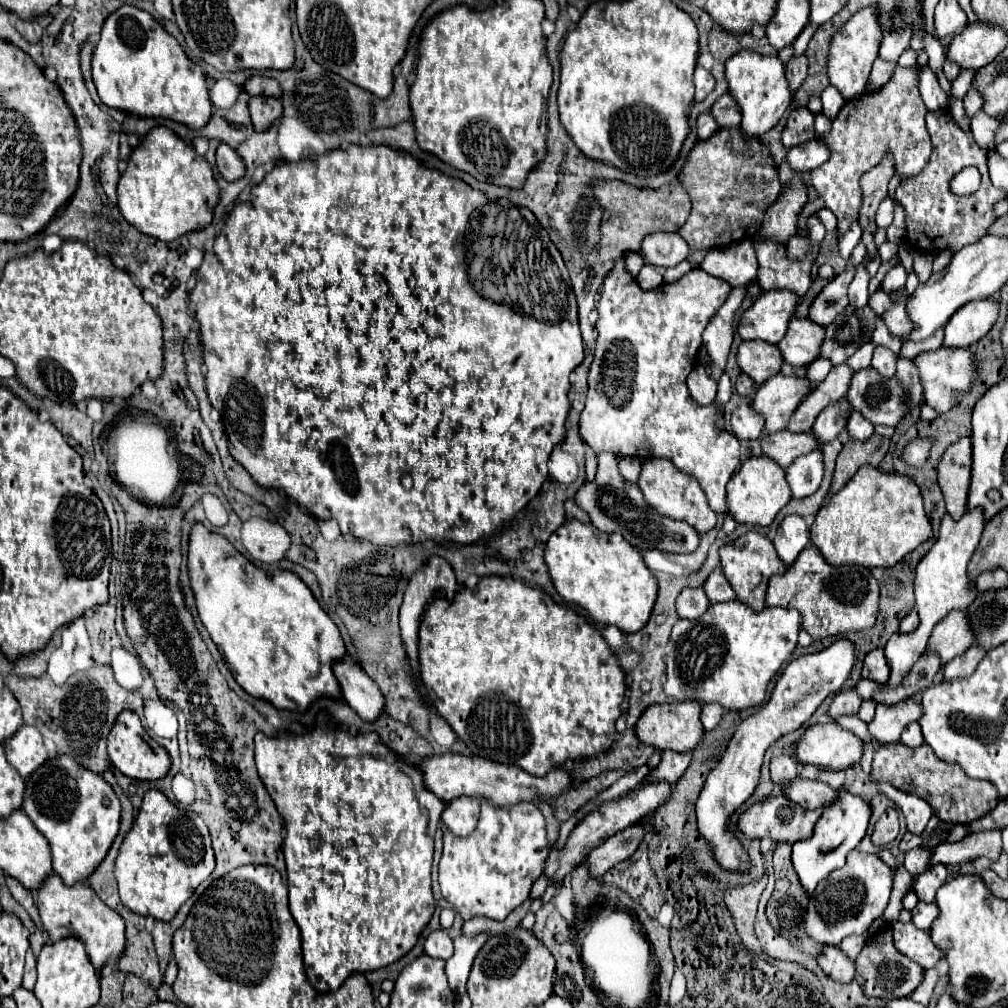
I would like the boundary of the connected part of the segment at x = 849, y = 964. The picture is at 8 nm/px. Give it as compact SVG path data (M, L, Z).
M839 945L823 947L823 951L817 955L817 961L823 971L839 983L849 983L855 977L855 963L839 949Z

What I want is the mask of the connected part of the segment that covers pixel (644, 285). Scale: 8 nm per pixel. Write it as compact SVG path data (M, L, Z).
M645 265L641 269L641 273L637 275L637 283L639 283L641 289L655 289L663 283L663 275L653 265Z

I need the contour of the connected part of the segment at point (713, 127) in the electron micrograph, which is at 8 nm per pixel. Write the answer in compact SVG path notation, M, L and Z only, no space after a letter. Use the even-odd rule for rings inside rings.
M709 111L699 115L699 119L697 119L697 137L699 139L709 139L717 129L719 129L719 123L713 121L713 115Z

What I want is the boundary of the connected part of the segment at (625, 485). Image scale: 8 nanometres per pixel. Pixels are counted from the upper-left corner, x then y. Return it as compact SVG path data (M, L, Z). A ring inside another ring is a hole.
M609 453L599 455L599 467L597 467L597 477L593 483L585 483L577 497L577 505L587 511L591 517L591 523L601 531L601 533L621 533L625 539L645 551L645 549L659 549L667 553L691 553L699 547L699 533L689 527L689 523L681 523L677 519L665 519L663 515L647 513L649 505L645 503L645 497L641 495L641 489L635 483L629 483L621 477L617 469L617 457Z

